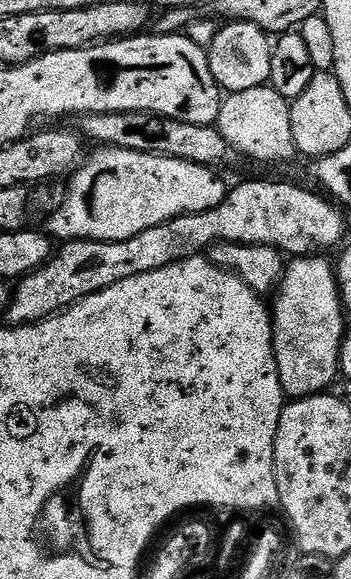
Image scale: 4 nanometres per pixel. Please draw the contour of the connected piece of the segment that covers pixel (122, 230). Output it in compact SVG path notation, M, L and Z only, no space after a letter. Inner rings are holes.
M116 146L95 148L92 154L90 151L84 157L79 169L66 179L67 191L63 194L63 203L48 216L46 233L60 243L129 240L137 236L137 232L145 232L145 228L157 228L157 224L165 224L182 214L196 214L220 206L225 200L229 186L215 173L212 167L189 160L153 156Z

